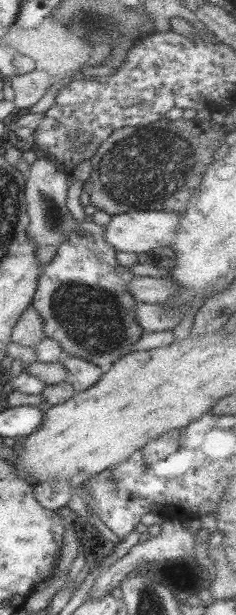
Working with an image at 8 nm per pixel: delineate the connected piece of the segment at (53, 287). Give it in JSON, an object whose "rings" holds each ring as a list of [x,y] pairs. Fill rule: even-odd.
{"rings":[[[88,220],[80,221],[72,237],[60,243],[54,257],[41,267],[30,304],[42,319],[46,338],[55,340],[65,355],[81,358],[103,370],[130,353],[132,344],[144,334],[135,317],[135,306],[138,302],[128,290],[128,283],[134,276],[129,267],[116,262],[116,253],[117,250],[105,241],[105,230],[102,226]]]}

